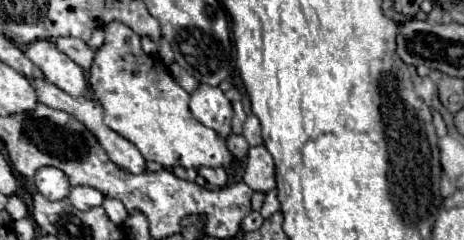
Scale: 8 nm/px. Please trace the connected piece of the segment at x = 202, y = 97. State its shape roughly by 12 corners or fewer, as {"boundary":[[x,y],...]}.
{"boundary":[[199,84],[189,110],[221,138],[231,134],[233,106],[221,88]]}

